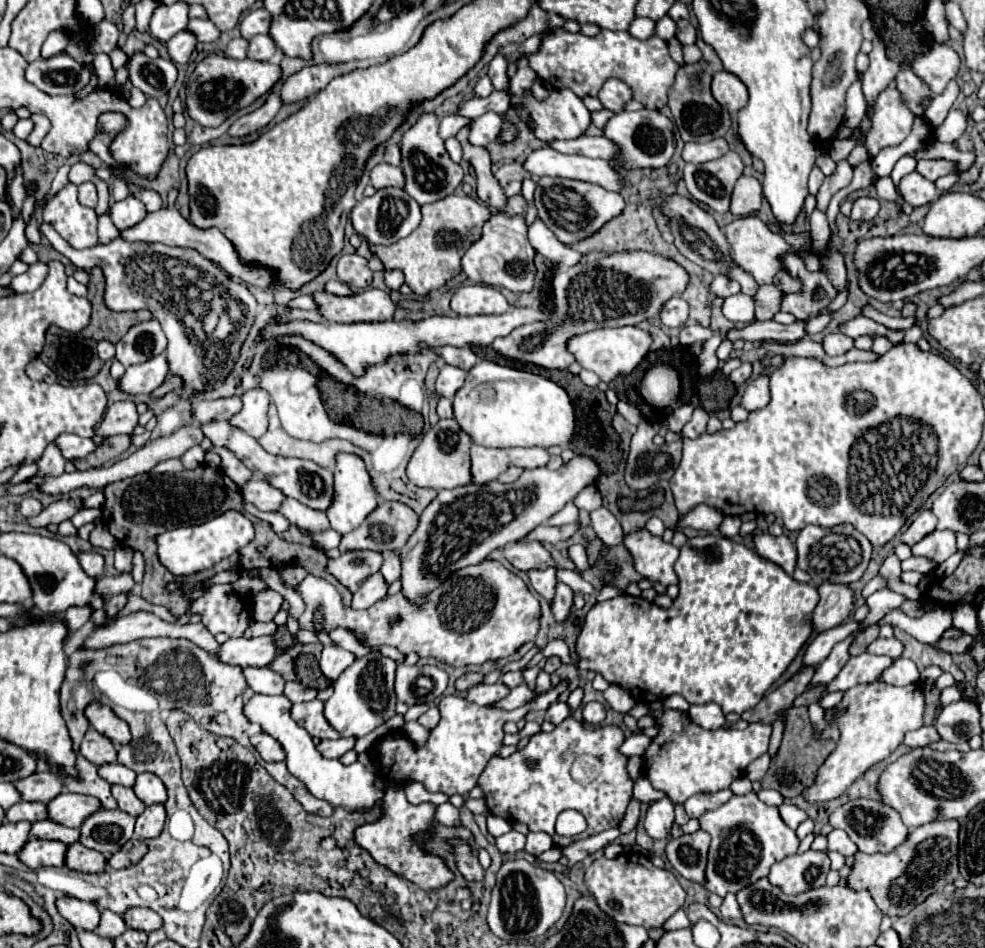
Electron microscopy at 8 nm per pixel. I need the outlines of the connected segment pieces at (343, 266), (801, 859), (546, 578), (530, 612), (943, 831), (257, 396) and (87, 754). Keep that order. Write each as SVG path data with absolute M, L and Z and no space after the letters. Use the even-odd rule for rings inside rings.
M358 254L340 256L336 272L338 272L338 278L350 286L366 288L372 282L372 270L366 266L366 260Z
M808 850L804 854L792 854L776 862L768 874L768 880L786 894L800 894L808 888L824 886L828 870L828 854Z
M548 568L548 570L530 570L528 576L530 576L530 582L532 582L534 590L552 604L554 588L556 588L556 582L558 582L554 568Z
M484 560L482 564L460 568L448 580L444 580L434 592L426 594L424 604L416 604L410 598L402 596L402 592L394 596L386 596L372 604L366 610L352 610L344 607L342 599L334 586L322 578L306 576L298 586L300 596L306 602L306 612L298 618L300 628L314 630L312 612L322 604L324 610L324 632L331 632L337 627L346 628L350 632L358 632L366 636L366 646L394 646L404 655L416 652L422 658L436 658L450 666L468 666L482 664L488 660L500 660L514 654L522 644L534 640L538 632L540 604L528 592L522 578L506 570L496 560ZM472 584L472 598L462 594L460 588ZM472 618L478 618L478 630L470 626Z
M934 820L910 832L908 840L890 854L854 854L854 868L848 876L848 886L868 890L876 906L886 916L904 916L930 894L940 892L946 884L958 878L958 820Z
M252 388L242 394L242 410L230 418L232 426L242 428L246 434L260 438L268 428L268 404L270 394L262 392L262 388Z
M88 728L86 736L80 744L80 754L96 766L116 760L116 748L112 746L112 742L106 736L102 736L100 732L96 732L94 728Z

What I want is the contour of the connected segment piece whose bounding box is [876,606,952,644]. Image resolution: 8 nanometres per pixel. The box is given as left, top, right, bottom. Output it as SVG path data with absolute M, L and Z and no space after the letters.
M938 606L938 610L926 612L922 618L908 618L904 612L892 610L880 622L876 622L876 626L884 626L884 624L898 626L910 636L914 636L916 640L934 644L940 638L940 634L952 624L952 612L948 608Z

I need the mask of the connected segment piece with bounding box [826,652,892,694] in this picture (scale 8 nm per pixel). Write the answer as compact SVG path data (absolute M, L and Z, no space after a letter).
M860 654L850 658L844 668L840 670L840 674L826 686L826 694L830 692L846 692L858 684L866 684L866 682L874 682L884 668L888 668L892 664L892 660L888 656L876 656L876 654Z

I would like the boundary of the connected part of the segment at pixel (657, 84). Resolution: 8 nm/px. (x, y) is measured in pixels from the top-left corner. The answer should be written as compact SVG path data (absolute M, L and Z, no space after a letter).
M550 28L546 34L540 34L540 48L524 56L538 78L550 88L570 88L578 98L586 98L598 96L598 90L608 78L618 78L634 90L634 100L652 110L666 104L668 88L674 84L674 74L678 70L678 64L668 54L666 42L658 36L638 40L628 32L612 30L602 30L598 36L590 38L582 32L572 34L564 28Z

